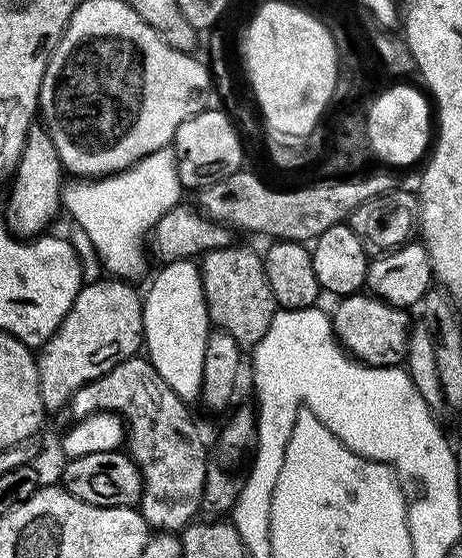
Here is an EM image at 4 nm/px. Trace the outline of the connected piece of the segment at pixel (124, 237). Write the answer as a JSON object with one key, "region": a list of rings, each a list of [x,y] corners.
{"region":[[[166,146],[142,157],[134,166],[119,171],[117,175],[76,177],[65,182],[62,207],[72,214],[73,224],[86,229],[86,235],[94,241],[100,266],[109,276],[137,281],[149,274],[150,255],[146,250],[146,240],[151,229],[170,208],[181,202],[180,194],[182,188],[178,181],[176,152],[171,146]]]}

